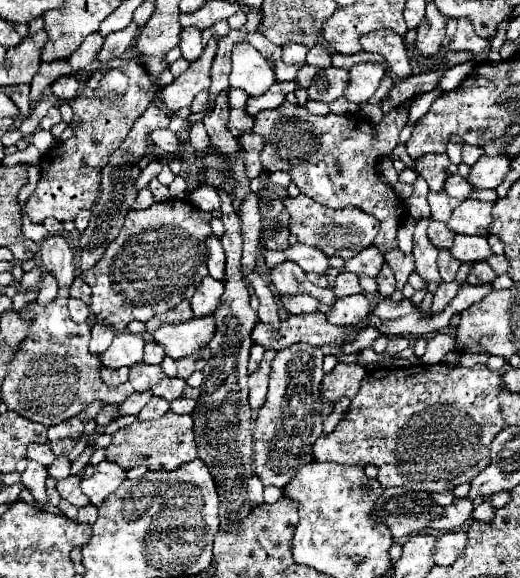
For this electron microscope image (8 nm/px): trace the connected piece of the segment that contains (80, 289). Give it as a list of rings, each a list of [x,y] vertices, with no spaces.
[[[76,278],[76,280],[74,280],[72,290],[70,290],[70,296],[72,296],[72,298],[80,298],[80,300],[84,300],[84,302],[90,306],[90,288],[82,282],[82,278]]]

